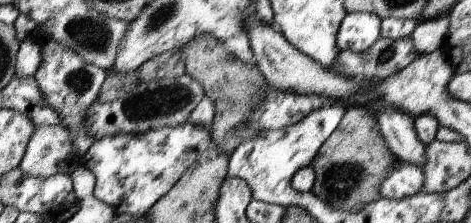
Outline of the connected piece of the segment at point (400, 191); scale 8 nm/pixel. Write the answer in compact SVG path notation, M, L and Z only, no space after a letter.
M397 161L389 177L381 183L381 196L401 201L405 197L417 195L423 192L423 178L422 167Z

